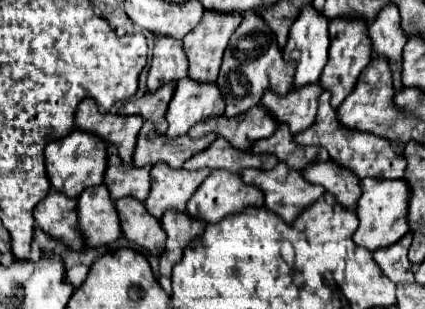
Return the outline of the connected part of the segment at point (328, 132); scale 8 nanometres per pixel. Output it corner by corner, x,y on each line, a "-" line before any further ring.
324,91
318,99
318,117
312,127
308,127
304,133
298,133
294,137
296,143
300,145
322,145
328,149
330,159
336,161
338,165
354,171
360,179
364,177
382,177
384,179
402,179
404,169
406,169
406,159
404,159
404,143
390,143
388,139
374,137
372,133
362,133
362,131
352,131
344,127
338,121
338,111
332,109
330,105
330,93

